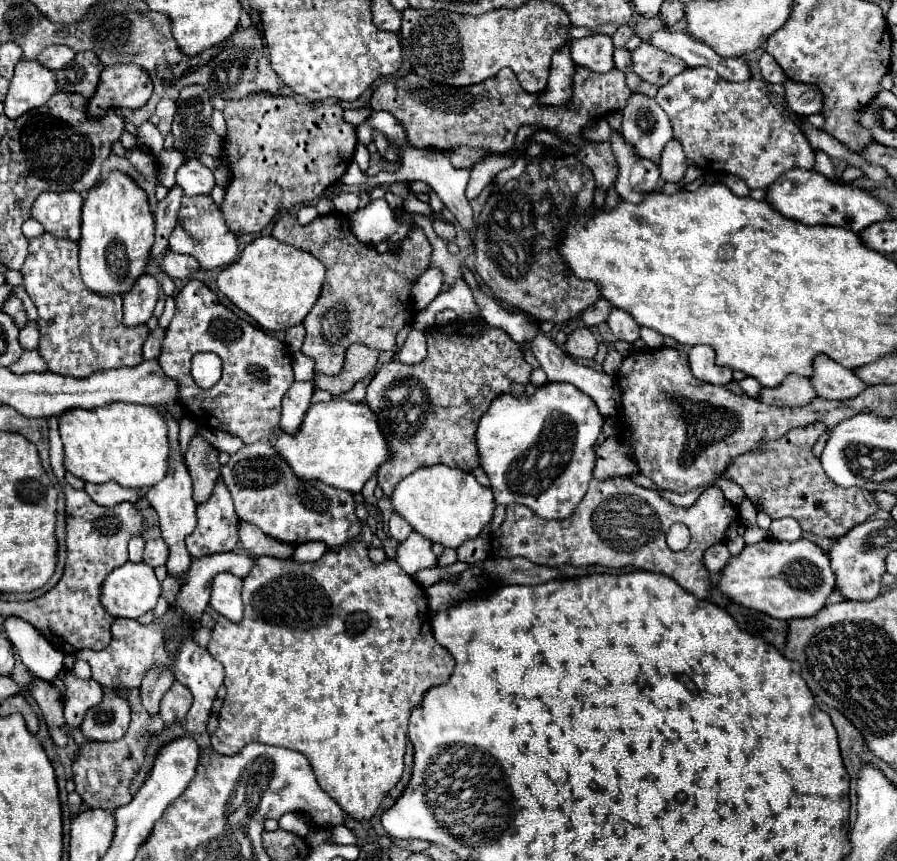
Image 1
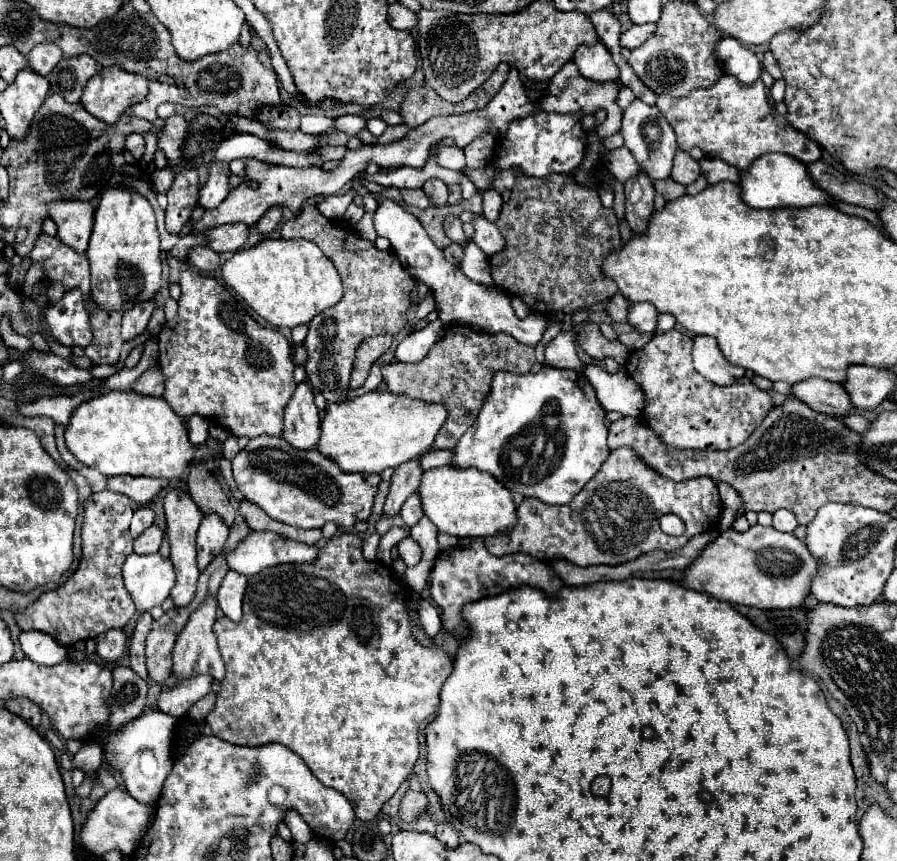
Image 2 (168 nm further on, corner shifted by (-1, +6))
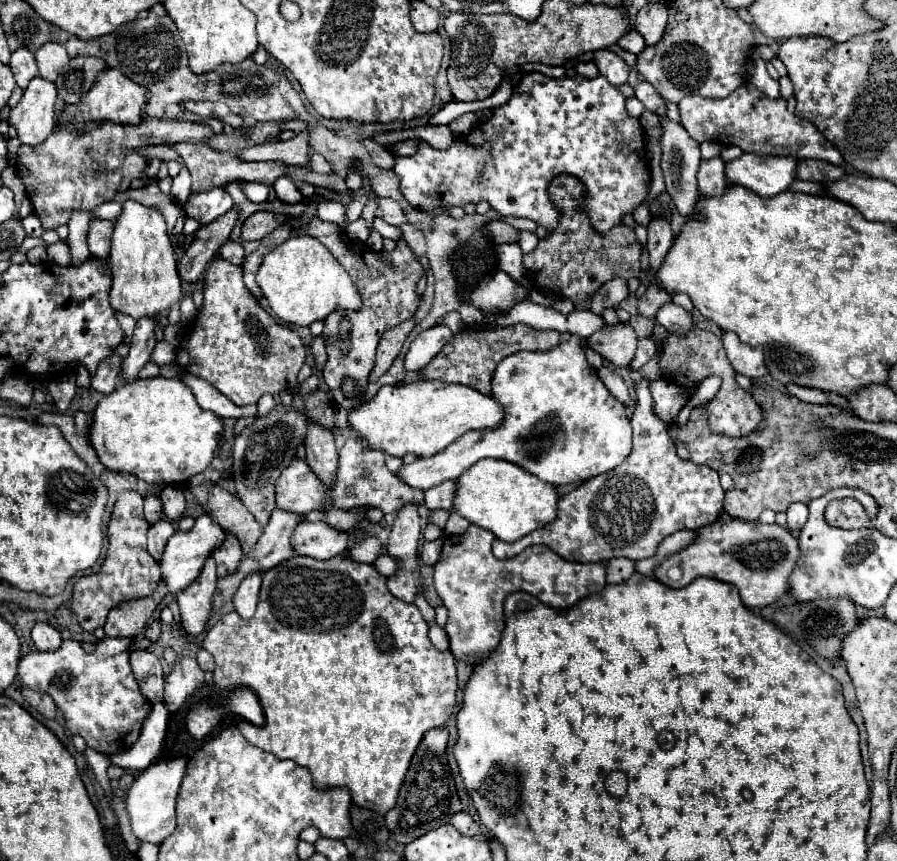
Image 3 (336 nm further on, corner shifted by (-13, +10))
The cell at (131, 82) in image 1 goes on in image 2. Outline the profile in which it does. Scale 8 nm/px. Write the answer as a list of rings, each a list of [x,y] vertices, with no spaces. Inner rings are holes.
[[[104,68],[86,84],[80,104],[98,120],[114,124],[130,106],[146,98],[148,84],[144,76],[122,72],[120,68]]]

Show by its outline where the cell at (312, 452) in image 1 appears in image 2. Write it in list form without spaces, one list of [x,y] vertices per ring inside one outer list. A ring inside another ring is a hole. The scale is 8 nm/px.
[[[366,392],[354,400],[328,406],[328,410],[322,414],[322,436],[318,450],[336,460],[346,472],[380,474],[386,468],[396,468],[426,454],[446,418],[448,410],[444,404],[396,396],[392,392]]]

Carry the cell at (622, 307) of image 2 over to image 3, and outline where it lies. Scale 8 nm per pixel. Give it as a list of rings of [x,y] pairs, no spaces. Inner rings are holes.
[[[648,286],[646,292],[638,298],[638,314],[646,316],[646,318],[654,318],[654,314],[658,312],[658,308],[666,302],[670,302],[672,296],[662,292],[658,286]]]

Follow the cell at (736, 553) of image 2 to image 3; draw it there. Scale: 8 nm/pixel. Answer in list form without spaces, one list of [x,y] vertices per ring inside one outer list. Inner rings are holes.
[[[734,520],[730,524],[712,524],[700,528],[696,542],[682,552],[668,556],[654,572],[654,578],[670,588],[684,588],[698,576],[716,578],[738,588],[746,608],[764,608],[788,592],[790,572],[798,564],[800,548],[792,532],[778,524],[760,524]]]

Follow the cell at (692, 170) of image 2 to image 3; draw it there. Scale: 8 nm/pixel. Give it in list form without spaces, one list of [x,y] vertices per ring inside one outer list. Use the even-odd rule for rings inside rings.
[[[720,158],[700,160],[698,168],[698,190],[702,196],[720,196],[726,188],[724,162]]]

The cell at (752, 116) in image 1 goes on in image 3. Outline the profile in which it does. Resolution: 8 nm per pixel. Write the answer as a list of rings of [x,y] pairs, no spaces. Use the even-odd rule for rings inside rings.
[[[750,82],[742,84],[730,96],[720,100],[686,96],[682,102],[678,102],[678,108],[682,126],[698,144],[708,140],[724,146],[738,146],[744,152],[756,154],[786,154],[798,160],[820,158],[836,166],[842,162],[842,154],[814,128],[814,124],[786,110],[786,100],[782,96],[778,100],[770,100]]]

